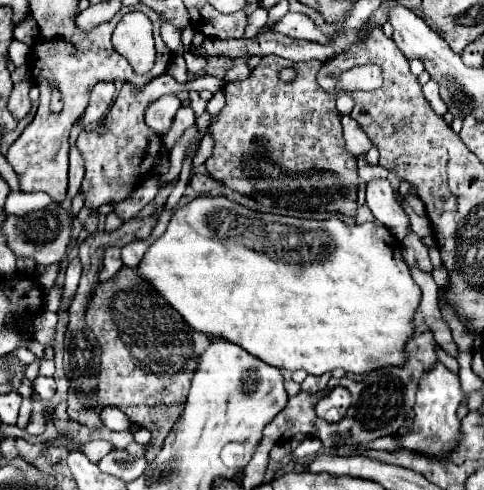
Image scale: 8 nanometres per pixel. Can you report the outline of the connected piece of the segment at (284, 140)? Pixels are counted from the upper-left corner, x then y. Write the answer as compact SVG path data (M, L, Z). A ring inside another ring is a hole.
M267 55L261 63L253 69L253 75L243 81L235 81L225 85L225 107L217 117L213 117L209 125L209 135L215 143L211 157L205 161L207 173L227 185L229 189L251 197L259 205L265 207L287 207L299 211L329 211L329 213L343 213L355 215L357 211L357 161L345 149L343 131L341 131L341 117L335 107L335 93L341 90L372 91L381 87L383 75L379 65L365 65L353 67L343 73L341 81L337 83L335 91L327 93L317 83L319 61L301 61L291 63L277 55ZM287 65L301 65L301 75L291 81L283 83L279 79L279 69Z

